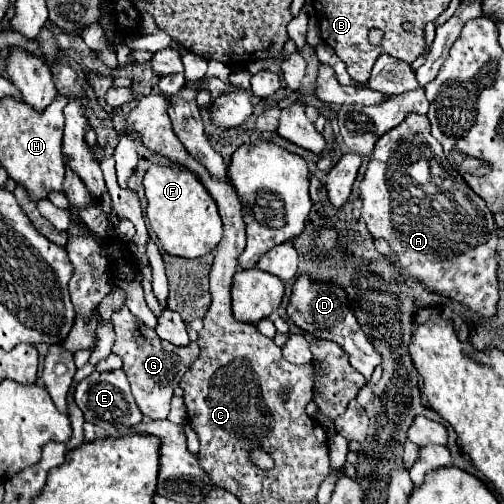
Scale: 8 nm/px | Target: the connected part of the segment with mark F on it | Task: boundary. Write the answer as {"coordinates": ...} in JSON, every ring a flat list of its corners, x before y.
{"coordinates":[[151,165,143,179,147,197,147,217,169,255,195,259,207,255,221,241,223,223,217,203,193,171,179,165]]}

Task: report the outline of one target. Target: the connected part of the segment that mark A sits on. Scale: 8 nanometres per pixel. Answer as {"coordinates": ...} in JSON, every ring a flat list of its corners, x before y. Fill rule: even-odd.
{"coordinates":[[409,113,401,125,377,141,359,187,363,201,361,219,367,223,367,229,375,239,387,239,395,253,391,261,401,269,401,277,413,277,425,283,431,291,457,299,483,317,491,317,499,301,495,219,489,207,485,207,485,201,481,201,479,195,473,195,461,175,449,167,443,147,431,135,429,127,431,123,425,115]]}

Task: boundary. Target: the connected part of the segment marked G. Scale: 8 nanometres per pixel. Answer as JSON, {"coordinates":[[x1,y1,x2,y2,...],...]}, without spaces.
{"coordinates":[[127,307,115,311,111,321,115,327,113,353,123,359,123,371,129,377,137,407,149,419,165,419,169,413,169,403,173,399,173,389,181,383,181,377,197,359,199,345,189,343,189,347,173,347,173,343,165,343,163,339,157,339,155,329,147,327]]}

